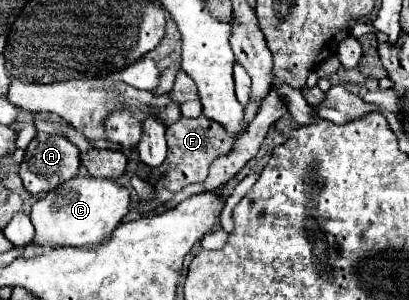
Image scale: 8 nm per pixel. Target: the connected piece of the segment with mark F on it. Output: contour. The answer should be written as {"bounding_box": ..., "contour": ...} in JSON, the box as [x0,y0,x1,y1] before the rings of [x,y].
{"bounding_box":[138,115,236,215],"contour":[[[200,115],[196,119],[182,117],[178,123],[170,125],[166,129],[166,141],[170,141],[168,143],[168,157],[158,169],[152,169],[152,177],[150,177],[150,185],[156,189],[158,197],[156,197],[156,201],[150,201],[150,203],[138,203],[140,215],[148,215],[148,211],[152,211],[158,205],[166,203],[168,199],[172,199],[174,193],[178,193],[182,187],[186,187],[190,183],[204,181],[212,161],[218,155],[228,153],[232,149],[234,141],[236,141],[236,135],[230,137],[224,131],[224,127],[220,127],[218,123],[212,123],[208,117]]]}

